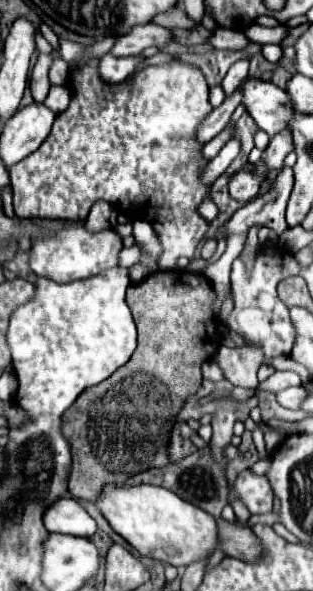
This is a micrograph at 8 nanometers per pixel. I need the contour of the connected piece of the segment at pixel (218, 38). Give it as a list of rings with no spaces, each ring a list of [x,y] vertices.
[[[218,27],[212,31],[212,35],[208,37],[208,43],[214,49],[244,49],[250,41],[246,39],[244,33],[240,31],[230,31],[224,27]]]

